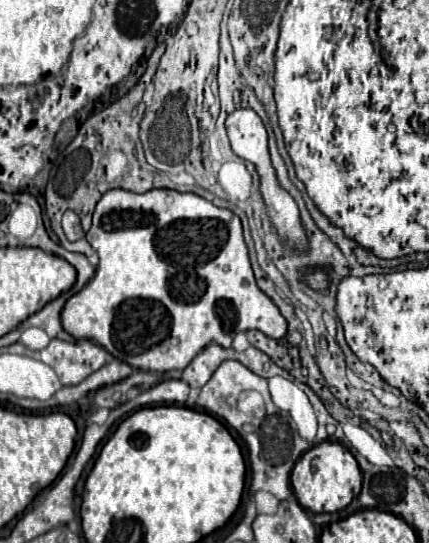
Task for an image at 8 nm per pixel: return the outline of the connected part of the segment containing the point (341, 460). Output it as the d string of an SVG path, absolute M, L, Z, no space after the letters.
M321 441L301 455L291 473L291 487L297 501L311 513L333 513L351 503L361 491L361 469L357 459L339 441Z

